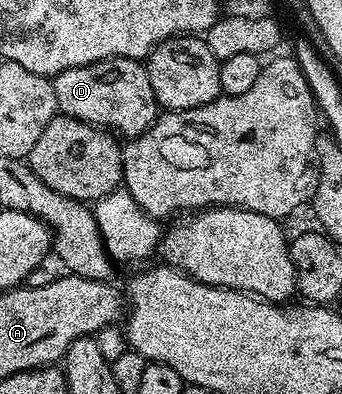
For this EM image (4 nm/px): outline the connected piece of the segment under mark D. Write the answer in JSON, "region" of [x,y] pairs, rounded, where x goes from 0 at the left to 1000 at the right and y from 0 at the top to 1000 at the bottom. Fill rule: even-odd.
{"region":[[[304,150],[298,157],[187,178],[161,190],[149,208],[175,289],[266,312],[275,322],[327,327],[333,335],[365,332],[368,355],[415,343],[465,289],[465,264],[442,226],[433,173],[409,152]]]}

